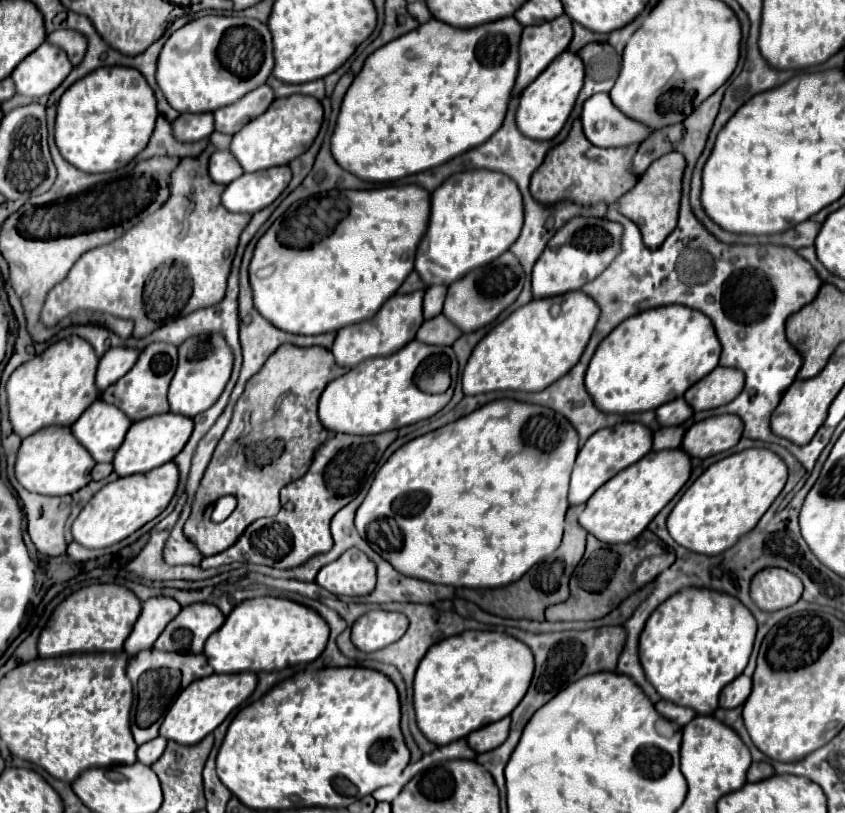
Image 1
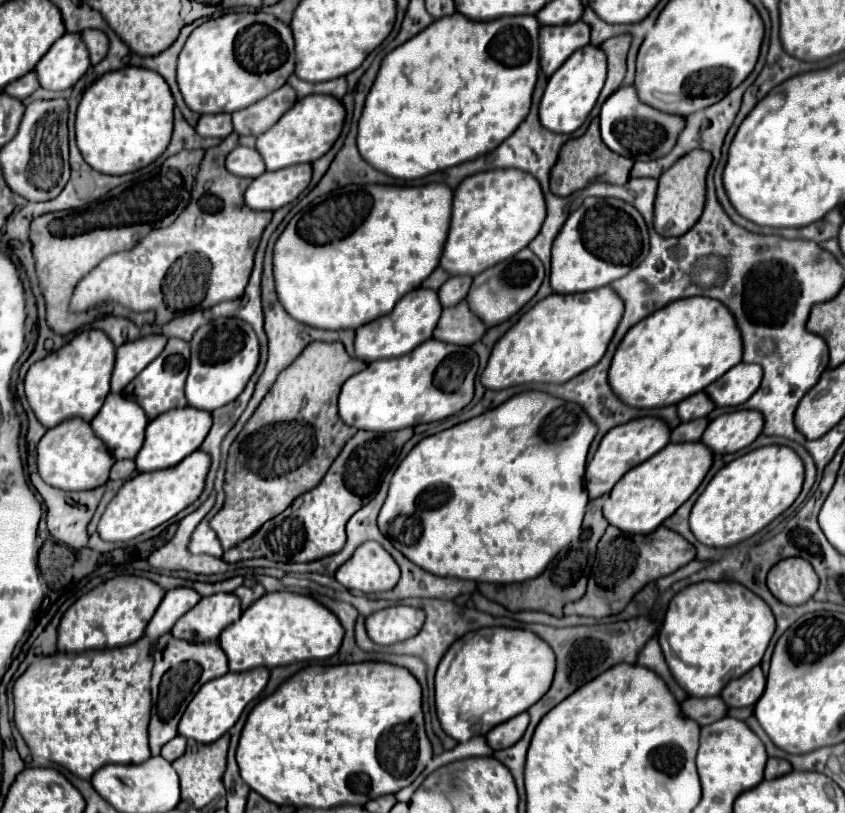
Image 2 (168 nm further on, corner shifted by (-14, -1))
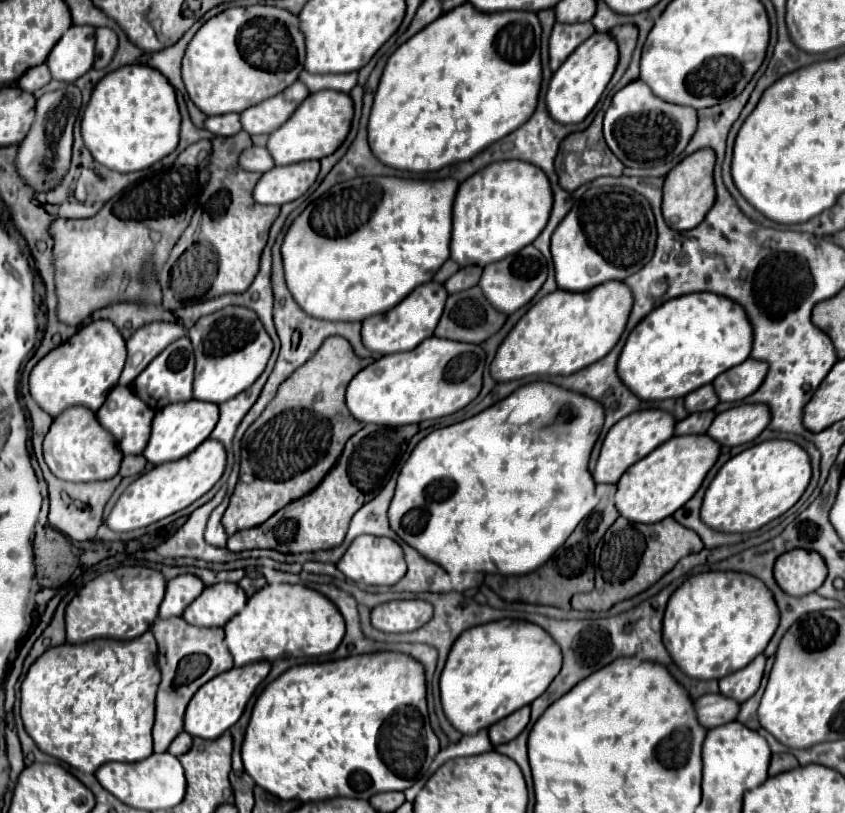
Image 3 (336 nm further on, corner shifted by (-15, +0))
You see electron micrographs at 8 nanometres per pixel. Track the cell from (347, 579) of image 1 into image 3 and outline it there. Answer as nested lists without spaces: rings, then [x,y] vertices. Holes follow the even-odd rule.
[[[359,535],[357,539],[353,539],[353,543],[345,551],[345,555],[337,561],[337,569],[345,577],[365,583],[365,585],[395,585],[405,575],[407,565],[405,565],[403,549],[397,541],[393,541],[389,537]]]

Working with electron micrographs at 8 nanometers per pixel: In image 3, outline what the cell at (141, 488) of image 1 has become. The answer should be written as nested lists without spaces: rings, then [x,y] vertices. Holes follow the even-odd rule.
[[[205,439],[203,445],[197,447],[191,455],[177,459],[177,461],[161,463],[153,467],[151,471],[147,471],[145,475],[141,475],[137,481],[133,481],[123,491],[119,501],[115,503],[105,523],[109,525],[109,529],[121,533],[121,531],[133,531],[139,527],[147,527],[163,517],[169,517],[189,507],[201,495],[205,495],[221,479],[225,465],[227,465],[227,453],[225,453],[223,443],[215,439]]]

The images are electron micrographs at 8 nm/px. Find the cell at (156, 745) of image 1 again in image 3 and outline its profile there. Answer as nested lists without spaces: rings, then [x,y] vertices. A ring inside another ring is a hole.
[[[183,731],[183,733],[177,735],[177,739],[173,739],[173,743],[169,747],[169,753],[179,757],[179,755],[183,755],[183,753],[187,753],[191,749],[191,743],[193,743],[193,737]]]

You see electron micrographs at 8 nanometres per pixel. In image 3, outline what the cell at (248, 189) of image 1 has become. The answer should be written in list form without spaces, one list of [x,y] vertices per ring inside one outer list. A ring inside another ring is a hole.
[[[301,161],[273,167],[259,179],[253,197],[261,205],[285,205],[299,199],[317,179],[319,161]]]

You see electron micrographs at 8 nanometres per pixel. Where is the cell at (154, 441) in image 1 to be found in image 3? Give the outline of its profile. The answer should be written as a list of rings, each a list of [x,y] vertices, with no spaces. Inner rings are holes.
[[[191,399],[185,403],[171,403],[155,415],[151,439],[143,451],[143,457],[153,465],[177,461],[189,455],[191,451],[195,451],[211,435],[217,421],[219,421],[219,407],[215,403],[203,403],[197,399]]]

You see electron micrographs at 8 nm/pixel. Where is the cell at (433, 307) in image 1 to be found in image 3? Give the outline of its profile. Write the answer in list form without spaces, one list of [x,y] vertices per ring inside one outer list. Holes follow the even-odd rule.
[[[469,265],[469,267],[461,267],[451,279],[445,281],[445,287],[449,293],[455,293],[455,291],[463,291],[463,289],[471,289],[479,283],[479,277],[481,277],[481,267],[477,265]]]

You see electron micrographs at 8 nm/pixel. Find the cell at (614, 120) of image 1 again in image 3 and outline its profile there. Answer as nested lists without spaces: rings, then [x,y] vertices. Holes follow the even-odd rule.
[[[641,79],[625,85],[613,95],[605,113],[603,135],[609,149],[619,157],[625,167],[655,167],[681,155],[697,129],[697,111],[693,107],[673,105],[649,89]]]

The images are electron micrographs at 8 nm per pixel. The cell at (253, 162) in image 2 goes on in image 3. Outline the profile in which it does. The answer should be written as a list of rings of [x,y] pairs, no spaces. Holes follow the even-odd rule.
[[[249,147],[239,157],[239,165],[247,171],[259,171],[259,173],[265,173],[265,171],[275,167],[273,157],[269,155],[267,147]]]

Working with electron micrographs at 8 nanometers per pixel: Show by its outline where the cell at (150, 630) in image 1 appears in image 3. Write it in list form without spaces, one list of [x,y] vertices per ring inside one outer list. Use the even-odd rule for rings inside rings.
[[[185,573],[185,575],[171,579],[167,583],[165,599],[159,607],[159,617],[167,619],[167,617],[183,615],[187,605],[193,603],[201,595],[203,589],[205,589],[203,581],[197,575],[191,575],[191,573]]]

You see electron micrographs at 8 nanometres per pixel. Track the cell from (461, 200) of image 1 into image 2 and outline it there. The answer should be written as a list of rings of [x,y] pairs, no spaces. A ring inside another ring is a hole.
[[[488,170],[460,182],[454,190],[452,222],[440,268],[450,276],[476,276],[518,254],[538,234],[546,216],[544,196],[536,178],[522,170]]]

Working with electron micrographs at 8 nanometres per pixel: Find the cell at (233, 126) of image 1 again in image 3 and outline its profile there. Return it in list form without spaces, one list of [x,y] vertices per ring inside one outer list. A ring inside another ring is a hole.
[[[295,81],[279,95],[269,97],[251,109],[245,109],[241,113],[241,125],[249,135],[273,133],[293,115],[293,111],[307,99],[307,95],[309,89],[301,81]]]

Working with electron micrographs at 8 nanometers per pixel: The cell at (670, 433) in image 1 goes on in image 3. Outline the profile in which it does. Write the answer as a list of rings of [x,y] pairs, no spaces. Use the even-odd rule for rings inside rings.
[[[701,411],[701,413],[691,413],[683,421],[675,425],[675,435],[691,435],[691,433],[707,433],[711,421],[715,419],[715,411]]]

